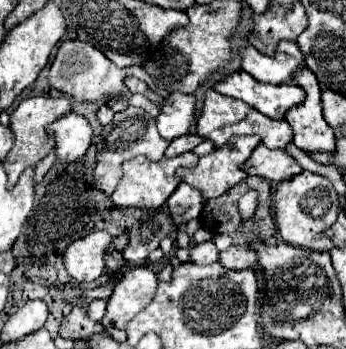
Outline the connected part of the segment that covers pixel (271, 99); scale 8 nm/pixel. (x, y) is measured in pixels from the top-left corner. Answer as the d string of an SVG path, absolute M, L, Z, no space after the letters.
M235 72L227 76L223 82L215 86L219 94L243 100L251 108L259 110L261 114L269 118L285 118L285 114L303 104L305 100L305 90L293 84L281 84L281 86L271 86L271 84L259 84L251 74L247 72Z

